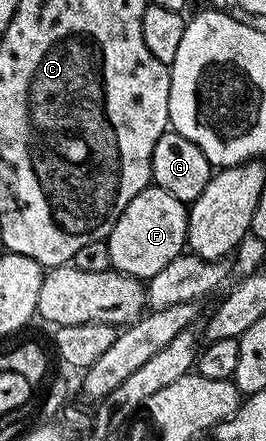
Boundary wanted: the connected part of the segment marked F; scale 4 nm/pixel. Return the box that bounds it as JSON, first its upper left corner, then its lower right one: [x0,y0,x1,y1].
[106,185,188,281]

